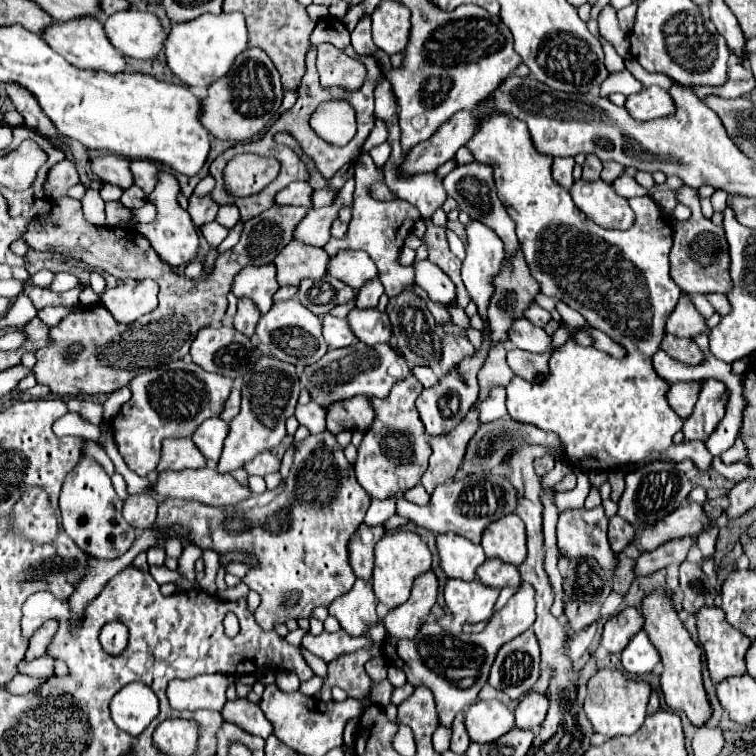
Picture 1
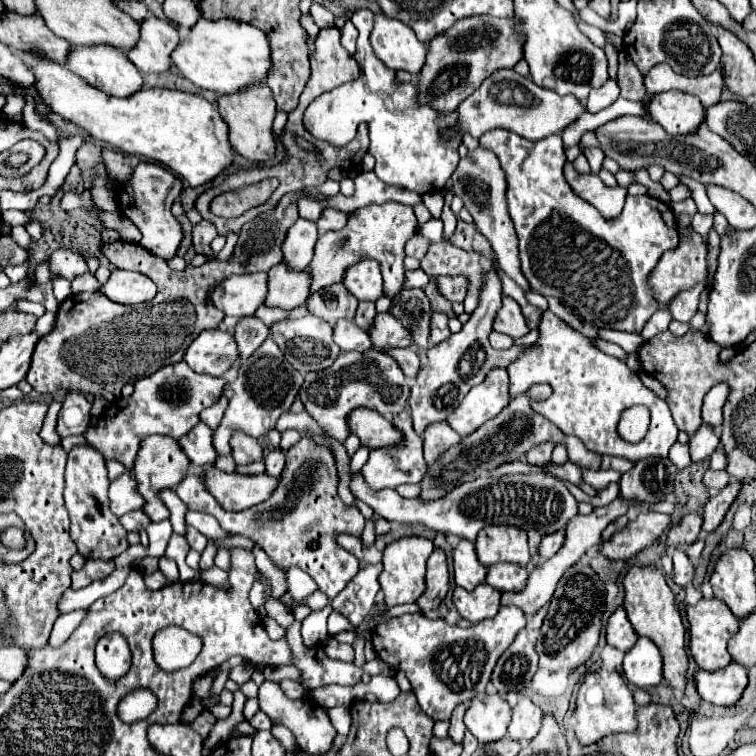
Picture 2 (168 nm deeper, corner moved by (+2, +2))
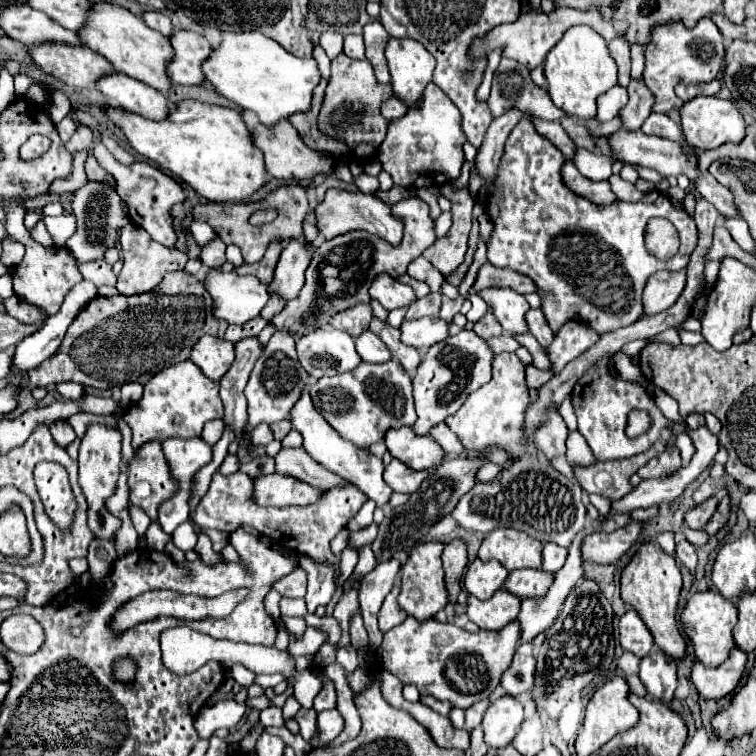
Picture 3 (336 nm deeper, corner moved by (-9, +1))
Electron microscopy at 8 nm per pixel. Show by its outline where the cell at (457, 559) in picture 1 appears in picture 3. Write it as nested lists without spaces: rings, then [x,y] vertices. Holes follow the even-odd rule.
[[[479,558],[469,564],[467,574],[465,574],[465,588],[471,596],[479,598],[479,600],[487,600],[491,598],[497,590],[503,588],[505,578],[507,578],[507,570],[491,560],[491,562],[481,562]]]

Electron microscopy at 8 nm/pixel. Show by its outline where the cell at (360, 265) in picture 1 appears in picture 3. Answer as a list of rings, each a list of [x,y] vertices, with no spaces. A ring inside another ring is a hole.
[[[379,274],[371,288],[369,288],[371,298],[379,300],[383,304],[385,310],[395,310],[395,308],[407,308],[411,306],[411,302],[415,302],[415,290],[407,284],[397,282],[395,278],[387,276],[387,274]]]

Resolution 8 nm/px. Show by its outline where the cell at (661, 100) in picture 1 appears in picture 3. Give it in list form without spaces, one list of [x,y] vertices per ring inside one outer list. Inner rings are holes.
[[[697,96],[689,102],[683,104],[681,108],[681,128],[685,134],[685,140],[689,146],[699,148],[699,150],[713,150],[719,148],[721,144],[739,144],[741,138],[745,136],[745,120],[741,112],[737,110],[735,102],[723,100],[719,96]]]

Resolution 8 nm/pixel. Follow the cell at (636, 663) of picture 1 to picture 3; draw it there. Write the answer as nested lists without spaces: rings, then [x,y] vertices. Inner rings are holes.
[[[661,650],[651,652],[641,660],[639,678],[645,684],[647,692],[663,702],[673,700],[673,692],[677,688],[677,666],[671,656]]]

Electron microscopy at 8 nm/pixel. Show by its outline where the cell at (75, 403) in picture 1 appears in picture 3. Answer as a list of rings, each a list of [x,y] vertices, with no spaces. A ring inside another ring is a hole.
[[[59,420],[59,422],[55,422],[53,426],[50,427],[50,432],[55,438],[55,442],[61,446],[61,448],[65,448],[67,444],[71,444],[77,436],[75,436],[75,432],[69,424],[67,424],[66,420]]]

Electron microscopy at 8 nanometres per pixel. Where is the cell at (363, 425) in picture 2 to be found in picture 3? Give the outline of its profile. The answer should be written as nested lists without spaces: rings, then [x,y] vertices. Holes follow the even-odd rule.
[[[407,426],[399,430],[389,430],[385,436],[385,444],[393,458],[401,460],[413,470],[429,470],[443,462],[441,446],[429,434],[417,436]]]

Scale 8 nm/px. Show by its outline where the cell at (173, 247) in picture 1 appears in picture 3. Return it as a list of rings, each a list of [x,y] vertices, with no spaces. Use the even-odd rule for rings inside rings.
[[[97,142],[91,150],[91,154],[97,158],[99,166],[105,168],[115,180],[117,180],[117,192],[119,196],[125,200],[127,208],[129,208],[129,218],[133,224],[139,224],[141,228],[145,228],[149,232],[149,236],[153,240],[157,240],[163,246],[173,246],[177,240],[177,234],[173,230],[173,220],[171,220],[171,206],[179,204],[185,200],[185,192],[181,188],[179,182],[175,182],[171,176],[167,176],[165,172],[161,172],[159,168],[151,166],[149,162],[137,160],[131,166],[123,166],[115,160],[115,156],[101,144]]]

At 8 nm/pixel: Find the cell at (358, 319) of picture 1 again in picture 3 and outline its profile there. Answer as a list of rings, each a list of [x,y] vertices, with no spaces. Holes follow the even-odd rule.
[[[421,318],[421,320],[405,320],[401,324],[401,342],[415,348],[429,348],[437,342],[443,342],[449,336],[449,322],[441,318]]]

